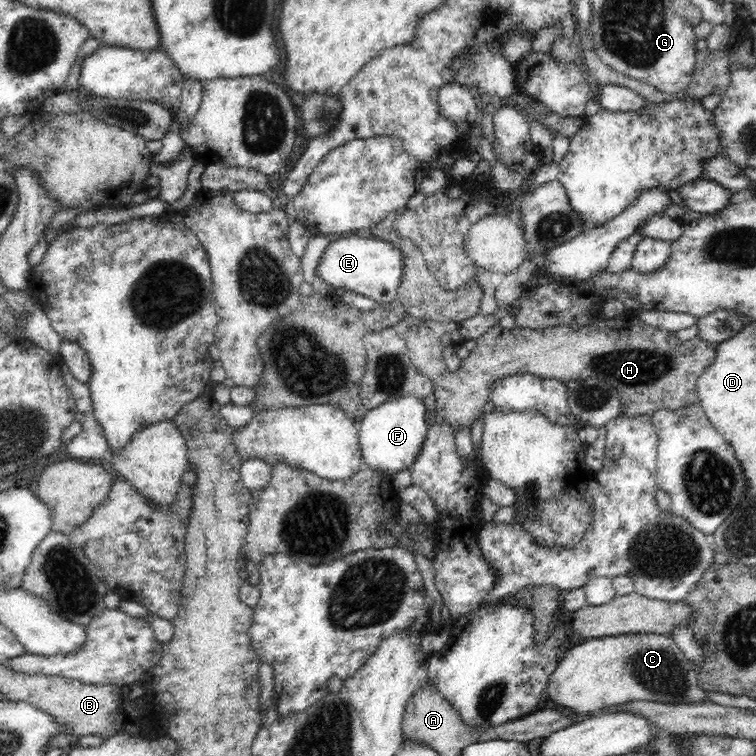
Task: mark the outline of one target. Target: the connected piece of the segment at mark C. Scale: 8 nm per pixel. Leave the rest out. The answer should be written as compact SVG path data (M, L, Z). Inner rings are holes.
M654 633L620 634L580 642L559 661L546 683L548 698L571 715L582 716L633 701L662 704L710 702L698 682L698 669L670 637Z

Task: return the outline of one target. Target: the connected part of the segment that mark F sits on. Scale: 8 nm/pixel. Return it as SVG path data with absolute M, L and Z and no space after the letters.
M404 395L366 411L358 424L358 441L362 451L363 468L384 471L384 474L388 476L408 469L410 464L418 458L418 452L422 450L422 444L426 440L430 425L426 422L428 408L430 408L430 400L420 399L414 395Z

